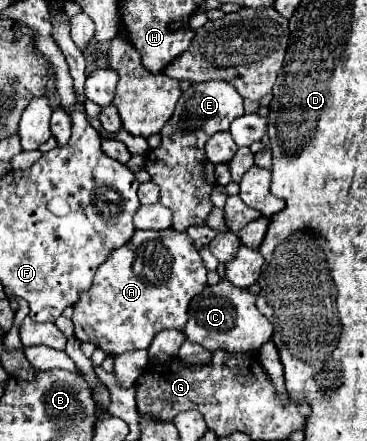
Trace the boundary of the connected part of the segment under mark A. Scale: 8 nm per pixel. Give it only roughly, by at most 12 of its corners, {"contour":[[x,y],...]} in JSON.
{"contour":[[135,230],[73,304],[109,356],[183,330],[207,268],[185,232]]}

